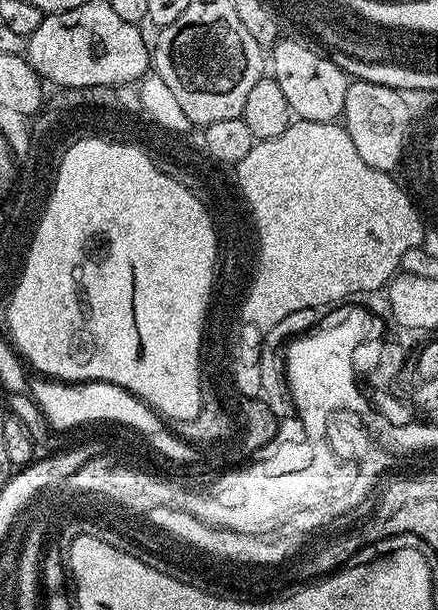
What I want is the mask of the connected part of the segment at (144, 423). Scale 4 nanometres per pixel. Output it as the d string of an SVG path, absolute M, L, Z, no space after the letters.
M28 355L26 356L27 375L24 384L29 384L29 393L37 400L37 405L45 414L44 420L57 421L58 425L67 425L76 430L73 421L87 423L89 417L121 417L123 421L133 421L133 427L139 431L164 438L167 432L166 422L161 416L158 405L153 405L149 397L141 397L137 389L129 389L129 385L121 385L121 381L113 381L110 377L61 377L61 373L49 373L49 369L41 369Z

